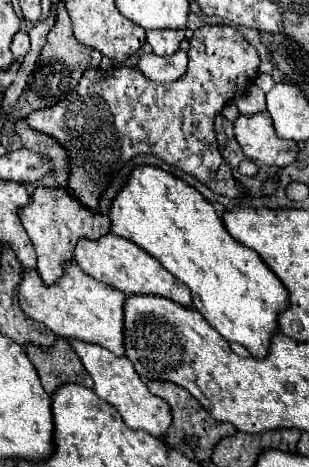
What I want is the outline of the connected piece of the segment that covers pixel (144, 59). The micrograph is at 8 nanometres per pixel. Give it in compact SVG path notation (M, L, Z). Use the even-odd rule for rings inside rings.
M176 51L172 57L142 53L138 59L138 69L156 83L172 83L186 71L186 53Z

